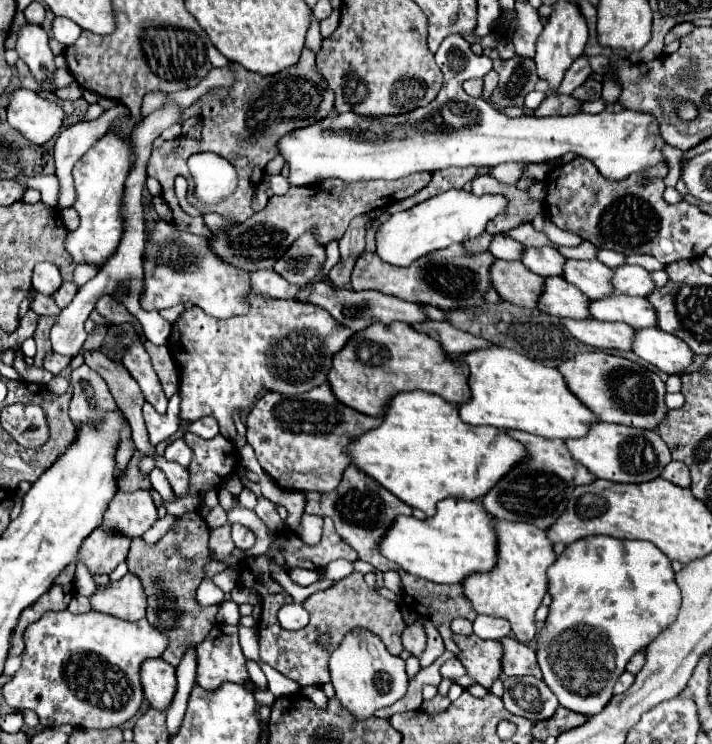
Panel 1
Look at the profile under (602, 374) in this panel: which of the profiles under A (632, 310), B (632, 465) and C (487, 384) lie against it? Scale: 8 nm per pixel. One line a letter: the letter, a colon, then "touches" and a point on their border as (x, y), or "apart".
A: apart
B: touches (628, 425)
C: touches (576, 395)

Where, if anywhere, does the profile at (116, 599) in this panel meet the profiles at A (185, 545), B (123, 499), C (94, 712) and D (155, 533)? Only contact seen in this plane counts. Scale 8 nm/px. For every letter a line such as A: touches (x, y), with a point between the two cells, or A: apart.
A: touches (144, 590)
B: apart
C: touches (118, 617)
D: apart

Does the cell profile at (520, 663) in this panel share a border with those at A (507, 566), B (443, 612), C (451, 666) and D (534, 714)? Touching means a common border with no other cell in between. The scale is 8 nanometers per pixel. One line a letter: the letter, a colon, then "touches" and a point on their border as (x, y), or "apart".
A: touches (518, 639)
B: apart
C: apart
D: touches (523, 675)

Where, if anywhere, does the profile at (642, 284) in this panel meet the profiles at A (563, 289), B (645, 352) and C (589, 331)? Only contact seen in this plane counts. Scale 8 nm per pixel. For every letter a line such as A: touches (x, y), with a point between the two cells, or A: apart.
A: apart
B: apart
C: apart

